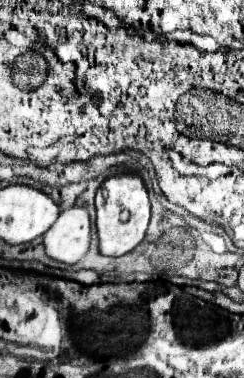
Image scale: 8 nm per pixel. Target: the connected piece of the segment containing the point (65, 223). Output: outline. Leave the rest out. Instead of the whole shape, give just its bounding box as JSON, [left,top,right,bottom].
[44,207,90,263]

